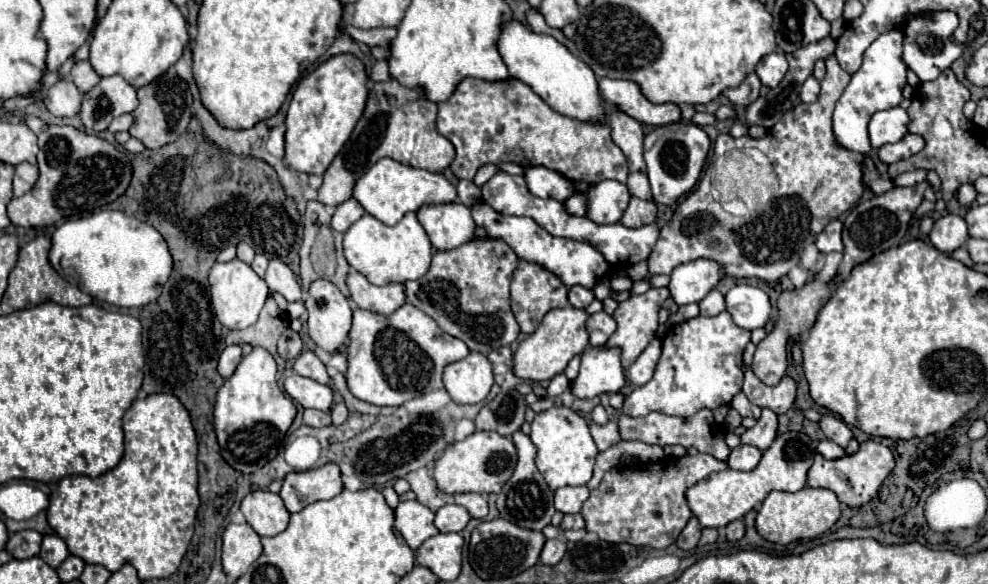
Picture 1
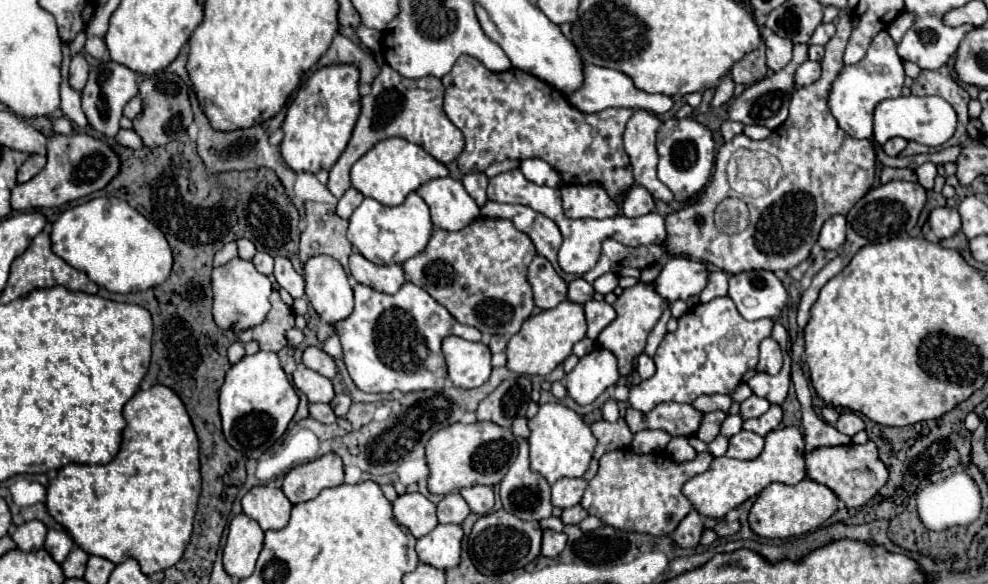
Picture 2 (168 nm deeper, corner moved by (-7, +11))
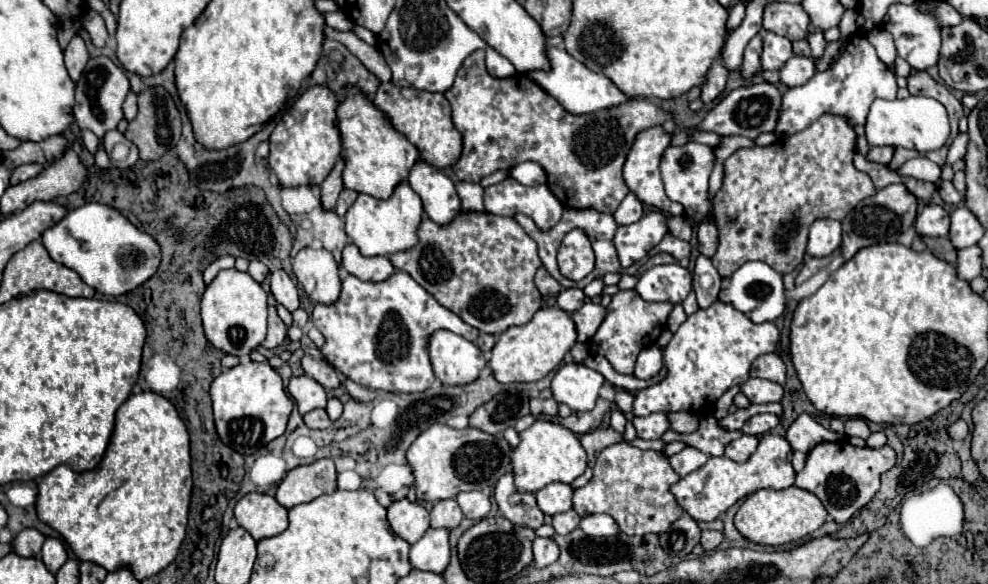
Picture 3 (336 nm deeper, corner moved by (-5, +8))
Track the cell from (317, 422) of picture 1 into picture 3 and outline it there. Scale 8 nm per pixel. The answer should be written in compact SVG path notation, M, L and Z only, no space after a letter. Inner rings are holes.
M313 409L313 411L309 411L303 417L303 421L311 429L327 429L331 425L331 419L329 419L329 415L327 415L325 409Z

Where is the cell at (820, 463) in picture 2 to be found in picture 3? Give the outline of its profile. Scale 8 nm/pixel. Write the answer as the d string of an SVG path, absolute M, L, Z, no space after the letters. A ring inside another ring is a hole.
M841 439L835 443L819 443L807 455L807 463L801 473L797 473L795 485L815 493L829 515L837 523L845 523L853 517L855 511L865 507L873 495L879 491L879 475L895 465L895 451L889 445L879 449L871 447L853 447L849 441Z

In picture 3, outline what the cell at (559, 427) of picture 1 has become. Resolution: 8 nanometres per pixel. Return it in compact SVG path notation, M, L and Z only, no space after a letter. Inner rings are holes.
M537 419L531 427L521 431L519 437L521 437L521 443L515 447L513 459L511 459L511 467L513 467L515 483L519 491L535 493L553 481L573 483L587 469L587 455L579 437L559 423Z

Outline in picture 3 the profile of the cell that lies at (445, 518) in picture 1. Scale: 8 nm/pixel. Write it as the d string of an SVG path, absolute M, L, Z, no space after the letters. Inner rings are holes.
M445 499L445 501L437 501L431 509L431 527L443 527L443 529L455 529L459 527L463 519L461 507L455 499Z

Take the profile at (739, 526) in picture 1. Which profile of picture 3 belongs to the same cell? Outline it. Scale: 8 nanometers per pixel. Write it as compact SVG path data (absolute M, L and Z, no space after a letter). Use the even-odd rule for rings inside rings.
M703 531L703 535L701 535L701 545L705 547L705 551L717 549L721 541L723 541L723 533L721 531Z

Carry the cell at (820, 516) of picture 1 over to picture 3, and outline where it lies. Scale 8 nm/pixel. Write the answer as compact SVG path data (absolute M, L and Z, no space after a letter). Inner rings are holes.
M795 485L775 491L775 489L761 489L745 499L735 515L735 527L743 537L753 543L779 547L785 543L793 543L803 539L805 535L817 531L827 521L827 509L811 491L799 489Z

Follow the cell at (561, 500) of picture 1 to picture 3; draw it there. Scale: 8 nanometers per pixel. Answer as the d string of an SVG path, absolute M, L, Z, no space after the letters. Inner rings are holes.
M551 483L535 493L537 505L545 515L565 513L573 507L573 491L575 489L567 483Z

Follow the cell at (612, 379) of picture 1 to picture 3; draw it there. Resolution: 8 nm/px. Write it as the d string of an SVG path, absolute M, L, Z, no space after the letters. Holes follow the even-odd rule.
M579 363L563 365L553 381L553 399L569 405L573 411L591 411L605 377L595 369L589 369Z

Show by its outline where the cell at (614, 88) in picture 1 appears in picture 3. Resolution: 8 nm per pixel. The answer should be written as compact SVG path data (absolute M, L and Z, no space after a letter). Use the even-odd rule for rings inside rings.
M549 47L547 57L551 61L551 71L547 71L547 73L545 71L531 71L529 77L535 83L541 83L541 87L545 87L545 91L549 91L549 95L553 95L569 113L585 115L585 113L595 113L601 109L609 109L609 107L633 101L633 97L627 97L623 91L619 91L619 87L609 77L587 69L583 63L573 59L565 49Z

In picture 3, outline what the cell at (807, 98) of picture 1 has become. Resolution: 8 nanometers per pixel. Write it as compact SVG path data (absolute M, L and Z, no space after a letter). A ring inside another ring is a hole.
M791 57L781 69L781 81L787 87L805 85L815 75L815 63L809 57Z

